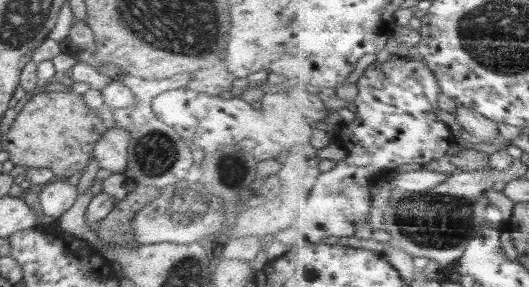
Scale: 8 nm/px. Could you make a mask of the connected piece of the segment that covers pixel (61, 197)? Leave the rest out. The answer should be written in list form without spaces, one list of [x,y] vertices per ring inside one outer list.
[[[56,179],[39,188],[39,201],[44,215],[59,219],[75,203],[77,187],[65,181]]]

